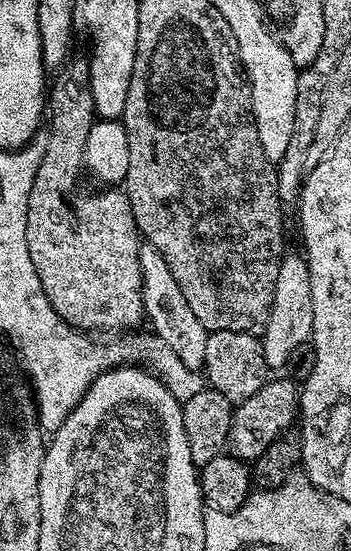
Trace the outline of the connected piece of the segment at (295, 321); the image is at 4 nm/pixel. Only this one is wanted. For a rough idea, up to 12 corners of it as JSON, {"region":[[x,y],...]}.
{"region":[[304,255],[281,257],[260,337],[270,369],[284,369],[313,335]]}

